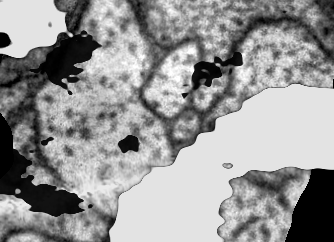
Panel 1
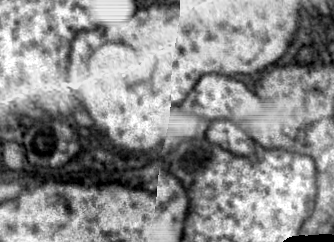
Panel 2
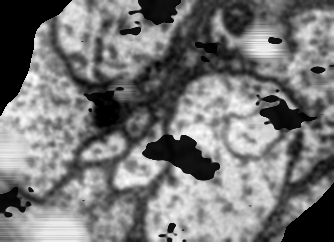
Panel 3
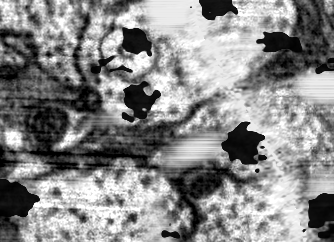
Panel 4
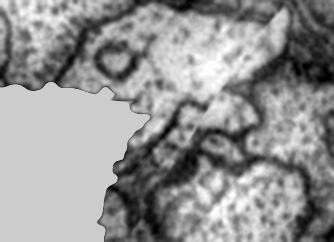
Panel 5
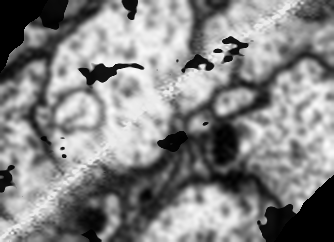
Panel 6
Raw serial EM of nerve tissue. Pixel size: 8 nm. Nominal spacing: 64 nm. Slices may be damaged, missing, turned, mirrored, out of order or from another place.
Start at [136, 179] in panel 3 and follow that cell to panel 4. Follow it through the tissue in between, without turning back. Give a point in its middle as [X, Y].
[223, 120]

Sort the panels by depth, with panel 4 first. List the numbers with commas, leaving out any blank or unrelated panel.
4, 3, 2, 6, 5, 1

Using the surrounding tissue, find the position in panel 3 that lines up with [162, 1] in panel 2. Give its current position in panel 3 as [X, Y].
[277, 206]

